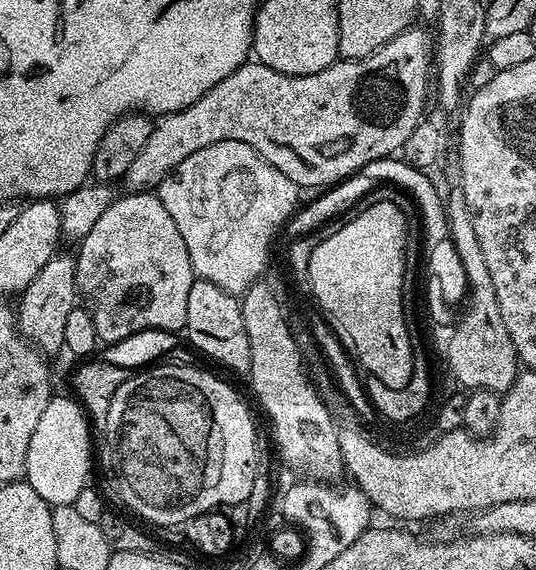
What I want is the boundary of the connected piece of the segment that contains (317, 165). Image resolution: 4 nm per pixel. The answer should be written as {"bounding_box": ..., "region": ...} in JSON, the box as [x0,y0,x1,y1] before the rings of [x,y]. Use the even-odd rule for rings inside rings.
{"bounding_box":[121,27,436,191],"region":[[[418,27],[406,28],[363,60],[339,59],[332,66],[307,76],[280,74],[257,62],[241,64],[224,78],[224,82],[216,82],[204,98],[192,102],[192,106],[184,110],[169,112],[153,125],[140,154],[121,178],[121,183],[126,184],[125,191],[157,189],[163,178],[180,166],[184,158],[196,154],[196,150],[204,150],[204,146],[216,146],[216,142],[244,142],[252,146],[252,150],[259,152],[269,164],[280,170],[280,174],[292,178],[302,190],[325,189],[361,173],[373,160],[393,157],[404,147],[412,130],[424,120],[422,107],[426,104],[426,87],[432,84],[432,57],[436,44],[431,33],[429,36]]]}

